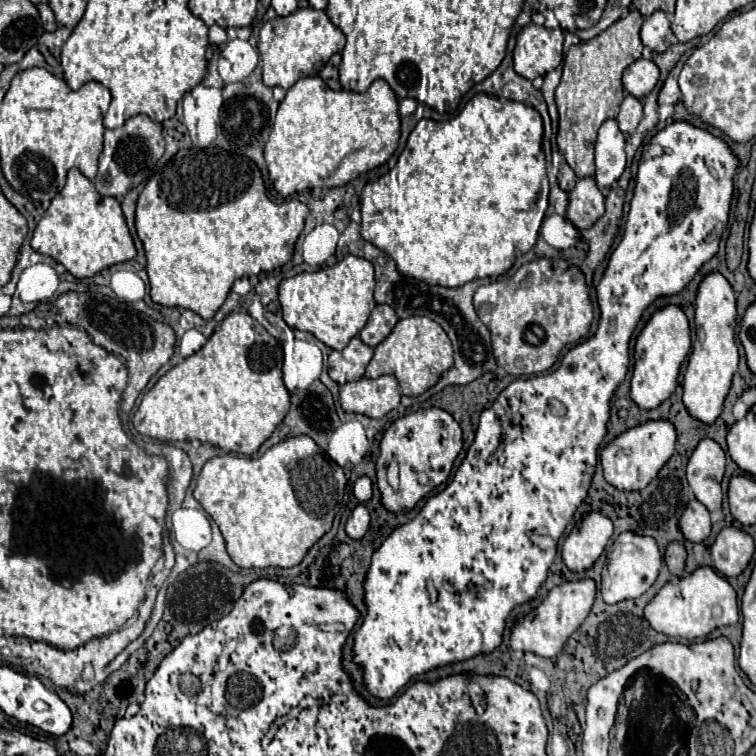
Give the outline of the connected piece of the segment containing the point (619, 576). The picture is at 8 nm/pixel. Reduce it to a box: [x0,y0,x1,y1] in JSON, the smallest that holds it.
[600,532,662,604]

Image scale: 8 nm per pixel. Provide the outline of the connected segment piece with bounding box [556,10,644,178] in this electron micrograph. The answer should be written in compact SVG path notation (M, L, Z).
M630 10L626 18L616 20L608 30L594 36L588 42L580 42L566 52L564 74L556 88L556 104L560 112L558 148L566 156L566 162L578 178L594 176L594 144L600 124L618 116L618 108L624 100L622 72L628 64L642 56L644 44L640 40L642 14Z

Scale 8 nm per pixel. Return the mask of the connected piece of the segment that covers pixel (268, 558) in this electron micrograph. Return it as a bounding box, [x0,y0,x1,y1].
[194,434,346,568]

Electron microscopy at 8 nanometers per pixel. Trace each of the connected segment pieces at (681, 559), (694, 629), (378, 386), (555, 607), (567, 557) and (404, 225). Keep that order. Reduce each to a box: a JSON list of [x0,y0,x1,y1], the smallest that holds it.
[[664,544,686,576],[644,566,738,640],[340,374,400,418],[510,578,596,658],[562,512,612,572],[360,94,549,288]]

